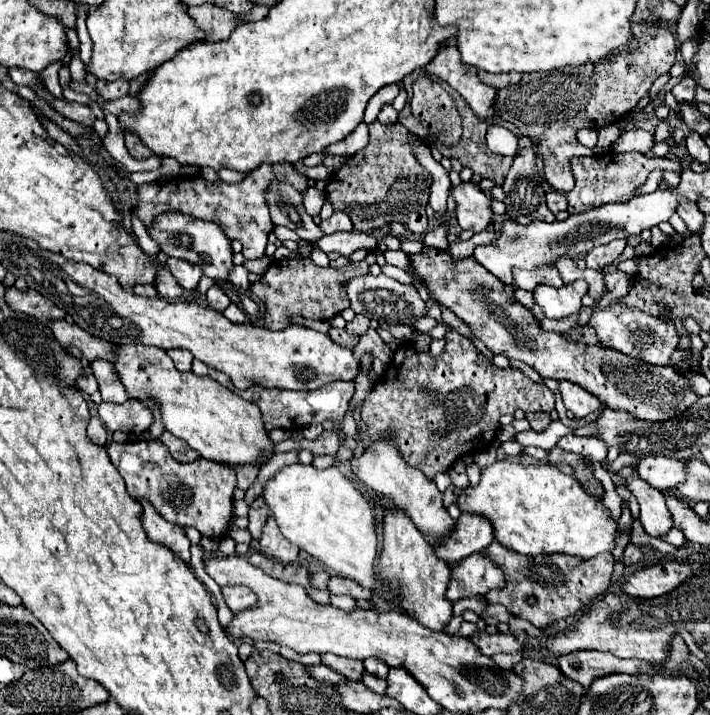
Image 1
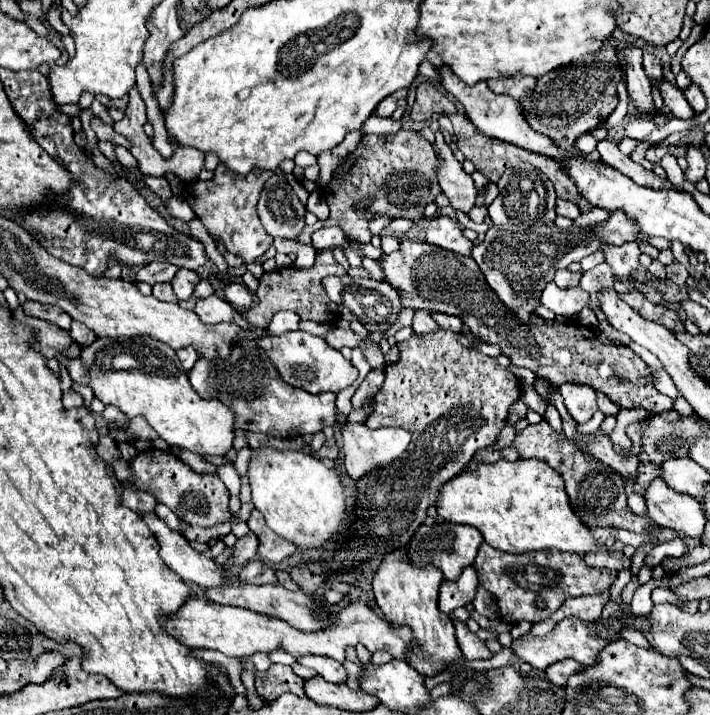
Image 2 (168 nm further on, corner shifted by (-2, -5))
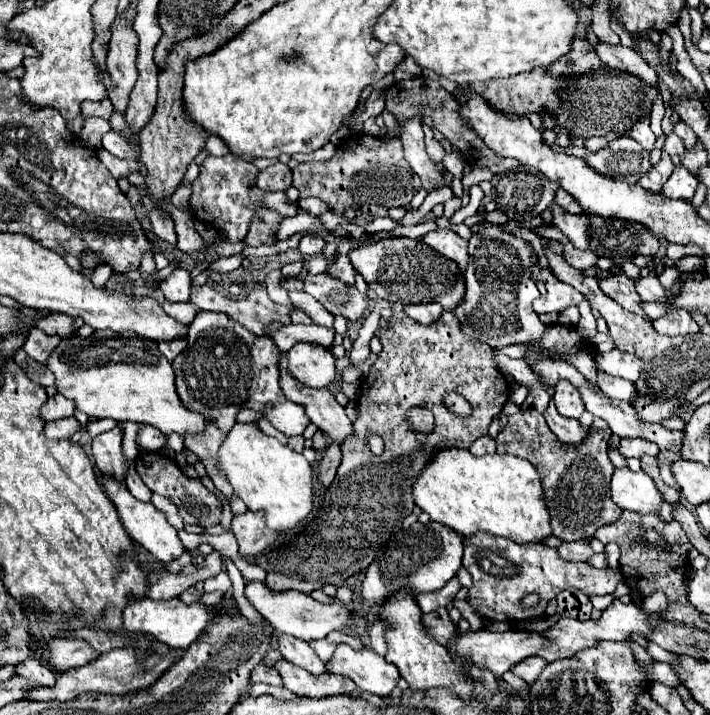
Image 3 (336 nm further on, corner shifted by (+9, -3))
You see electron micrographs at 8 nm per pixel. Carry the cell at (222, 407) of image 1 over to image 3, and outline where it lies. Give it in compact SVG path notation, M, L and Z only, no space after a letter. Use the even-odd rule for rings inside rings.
M95 330L89 338L75 336L71 340L63 340L47 360L47 368L55 374L57 390L75 402L75 406L93 416L93 418L113 418L113 420L131 420L137 424L151 424L161 434L179 434L179 436L197 436L205 434L205 418L201 414L191 412L183 406L177 390L175 390L175 374L169 360L159 352L157 344L141 338L135 332L113 332L113 330Z

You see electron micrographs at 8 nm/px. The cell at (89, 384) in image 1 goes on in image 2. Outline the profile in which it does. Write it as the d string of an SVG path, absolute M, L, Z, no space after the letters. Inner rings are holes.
M68 390L68 392L62 394L62 404L64 404L66 410L68 408L80 408L82 406L82 396L76 394L74 390Z

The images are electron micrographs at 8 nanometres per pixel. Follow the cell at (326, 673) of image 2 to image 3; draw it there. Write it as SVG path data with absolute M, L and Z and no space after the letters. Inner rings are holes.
M281 634L279 636L279 652L283 654L285 660L289 660L295 666L309 670L311 674L323 674L325 672L325 664L321 662L321 658L317 658L317 654L313 654L313 648L299 638Z

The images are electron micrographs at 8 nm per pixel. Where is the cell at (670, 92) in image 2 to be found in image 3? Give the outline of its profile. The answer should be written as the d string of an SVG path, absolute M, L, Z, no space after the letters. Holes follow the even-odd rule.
M599 44L595 50L605 66L627 72L627 74L635 76L637 80L641 80L645 86L659 84L657 72L635 50L625 48L625 46L609 46L609 44Z

